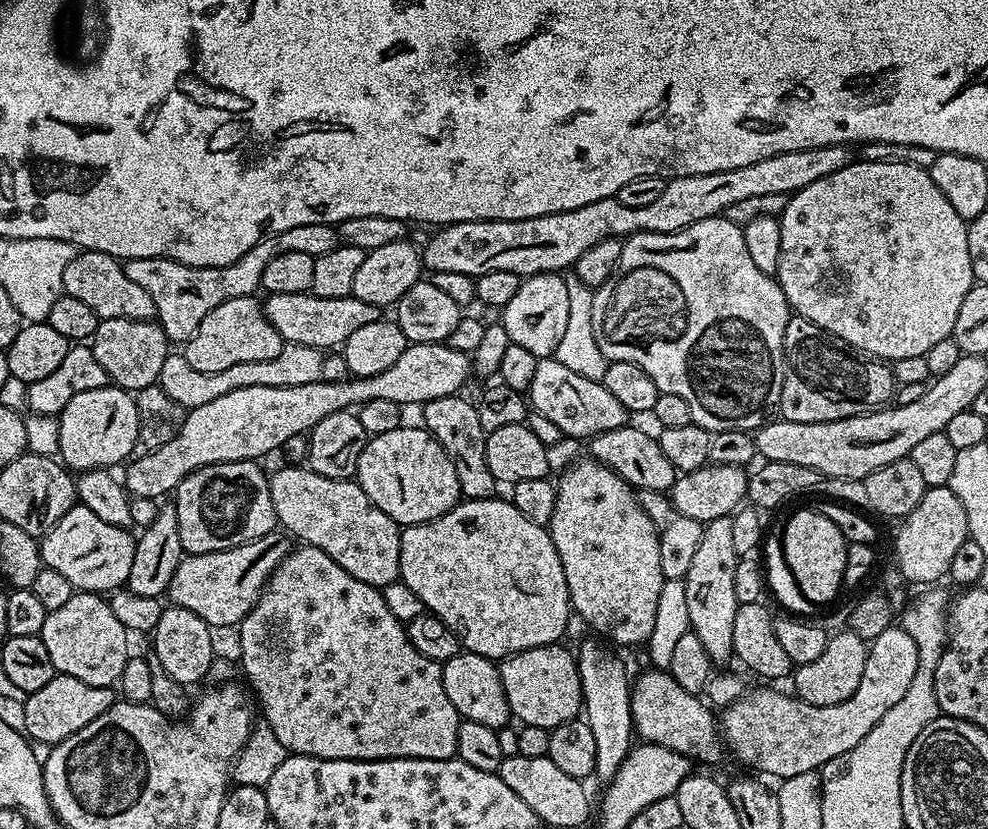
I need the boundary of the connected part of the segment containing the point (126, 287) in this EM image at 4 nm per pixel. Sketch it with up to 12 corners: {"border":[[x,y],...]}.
{"border":[[77,251],[64,295],[99,320],[156,320],[154,298],[105,252]]}

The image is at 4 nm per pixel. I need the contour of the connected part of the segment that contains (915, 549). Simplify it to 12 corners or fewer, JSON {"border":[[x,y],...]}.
{"border":[[929,488],[899,521],[905,581],[944,580],[969,540],[966,506]]}

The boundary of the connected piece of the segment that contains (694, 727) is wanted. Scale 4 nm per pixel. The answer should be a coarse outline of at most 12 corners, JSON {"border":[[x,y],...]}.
{"border":[[667,670],[632,680],[641,741],[716,764],[713,709]]}

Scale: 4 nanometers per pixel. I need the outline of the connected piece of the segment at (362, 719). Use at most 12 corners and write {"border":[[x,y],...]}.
{"border":[[293,547],[240,621],[289,753],[450,760],[383,591]]}

